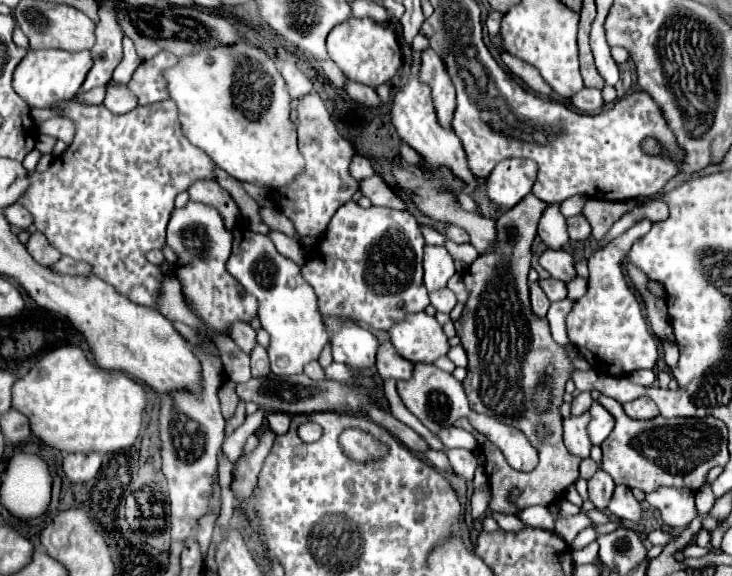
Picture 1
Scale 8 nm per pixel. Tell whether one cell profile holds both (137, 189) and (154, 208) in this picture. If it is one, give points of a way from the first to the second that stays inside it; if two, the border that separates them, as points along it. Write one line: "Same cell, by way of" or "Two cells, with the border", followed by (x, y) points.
Same cell, by way of (144, 209)

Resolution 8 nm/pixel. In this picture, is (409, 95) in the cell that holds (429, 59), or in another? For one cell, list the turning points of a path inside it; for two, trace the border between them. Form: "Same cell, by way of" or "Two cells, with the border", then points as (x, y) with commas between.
Two cells, with the border (417, 59), (420, 61), (419, 79), (421, 83), (430, 85), (431, 88), (437, 121), (444, 128), (453, 129)

